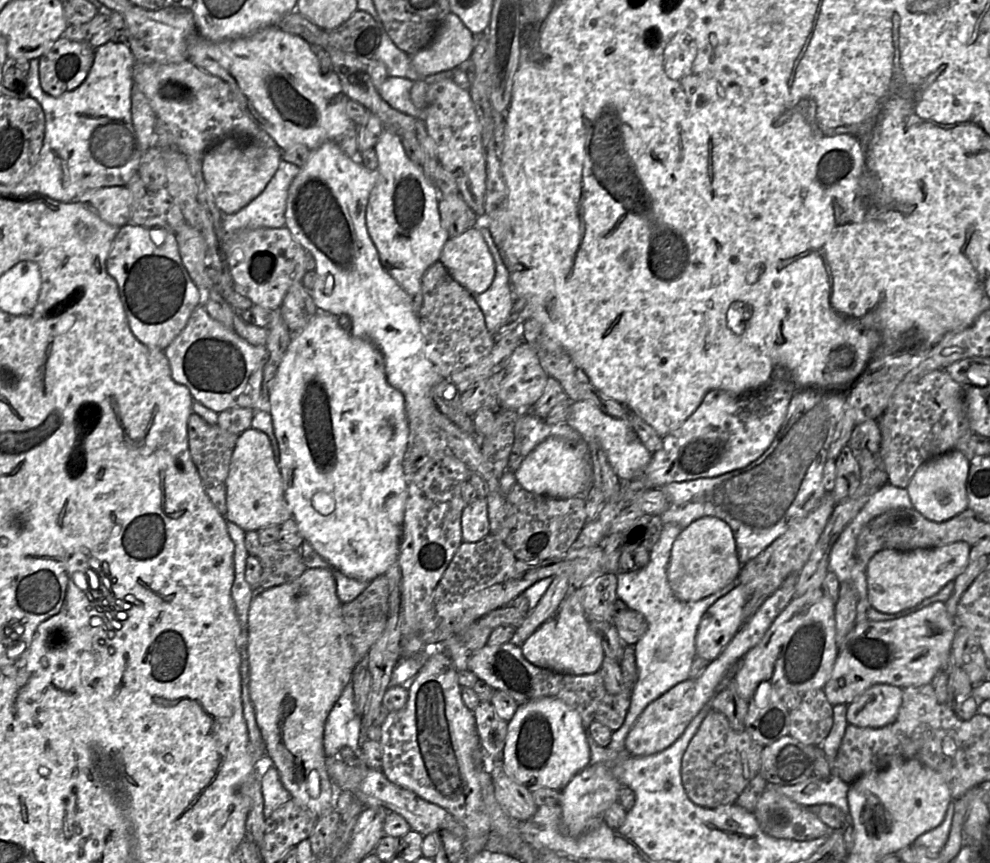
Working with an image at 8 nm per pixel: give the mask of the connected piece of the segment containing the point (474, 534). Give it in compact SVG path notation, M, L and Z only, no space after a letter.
M478 497L466 504L462 513L462 535L464 542L478 542L490 534L487 500Z

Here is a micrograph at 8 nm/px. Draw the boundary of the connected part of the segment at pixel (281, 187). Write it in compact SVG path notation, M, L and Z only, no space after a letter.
M281 158L274 176L257 197L238 212L224 215L222 223L225 234L284 227L288 190L299 171L298 166Z

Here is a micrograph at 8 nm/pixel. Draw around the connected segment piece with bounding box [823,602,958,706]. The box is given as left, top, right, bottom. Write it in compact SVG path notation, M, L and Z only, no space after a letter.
M934 602L893 620L857 622L837 646L837 659L831 677L823 687L828 701L833 706L848 705L876 684L903 689L931 684L937 672L945 666L957 628L944 602Z

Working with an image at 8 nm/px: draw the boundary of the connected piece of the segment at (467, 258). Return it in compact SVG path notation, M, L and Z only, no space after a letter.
M477 218L477 225L456 237L449 238L442 249L439 261L456 282L472 295L479 295L488 290L494 280L496 259L493 252L498 251L484 219Z

